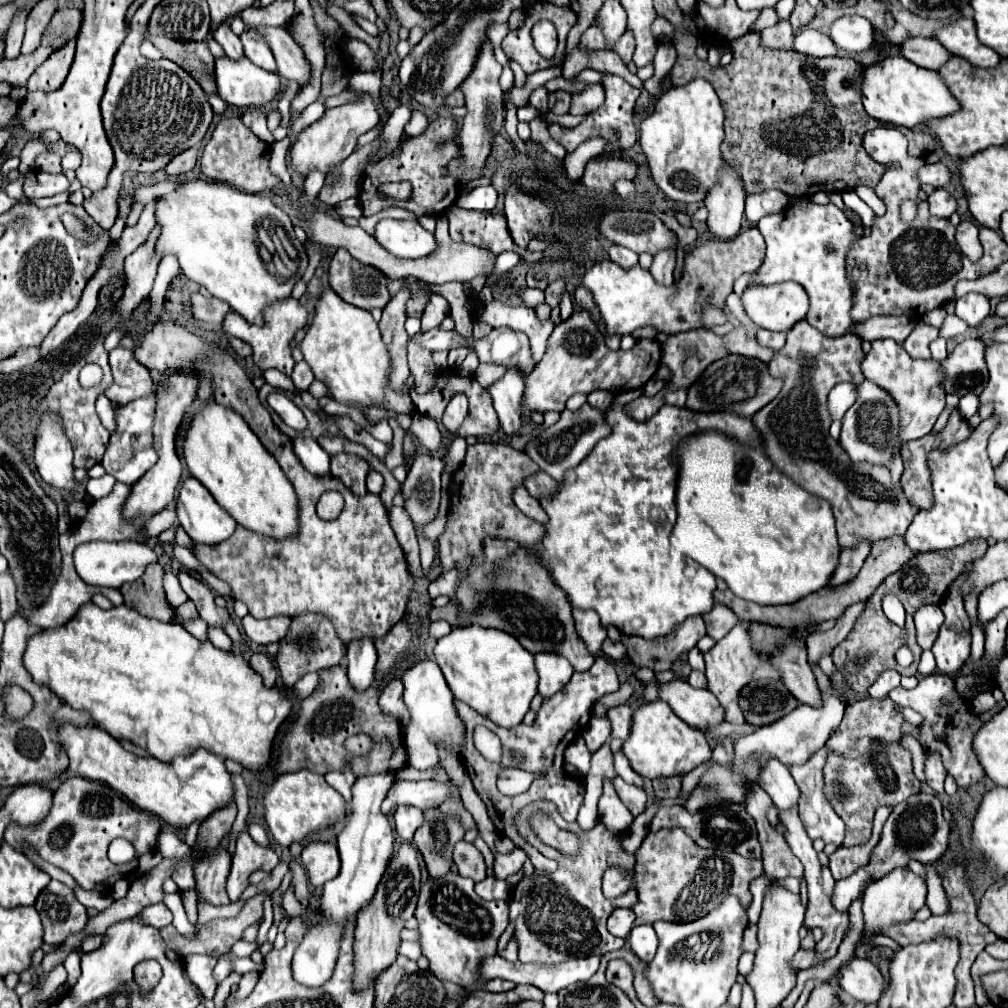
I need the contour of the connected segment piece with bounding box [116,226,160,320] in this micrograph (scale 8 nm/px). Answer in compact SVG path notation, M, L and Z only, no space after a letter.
M156 226L150 232L148 240L126 258L126 288L124 288L124 296L116 304L116 312L120 312L120 320L126 320L132 314L132 310L152 290L152 282L160 262L160 258L154 252L154 242L158 238L158 232L160 228Z

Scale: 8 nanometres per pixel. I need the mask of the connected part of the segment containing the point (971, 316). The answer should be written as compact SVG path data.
M970 292L956 302L956 316L968 322L968 326L978 326L990 314L990 298L980 292Z

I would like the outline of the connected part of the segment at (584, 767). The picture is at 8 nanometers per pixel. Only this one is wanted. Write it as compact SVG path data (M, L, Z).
M582 738L574 740L574 742L566 748L564 760L566 760L568 764L572 764L576 770L588 772L588 768L590 768L590 752L588 752L588 748L586 748L586 744L584 744Z

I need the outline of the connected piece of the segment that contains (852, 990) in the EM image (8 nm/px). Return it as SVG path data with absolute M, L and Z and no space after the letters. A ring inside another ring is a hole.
M854 954L848 958L838 970L838 984L842 990L846 990L854 1000L858 1002L878 1002L880 994L886 988L886 982L880 974L880 970L864 956Z

